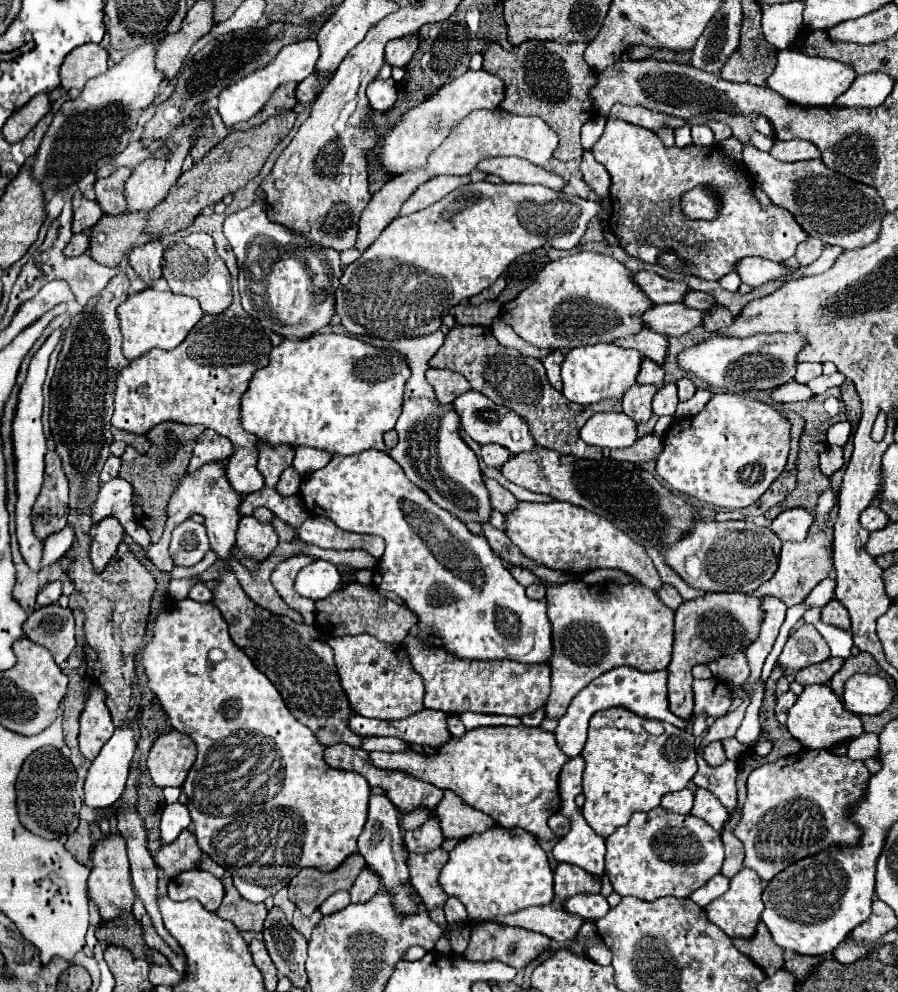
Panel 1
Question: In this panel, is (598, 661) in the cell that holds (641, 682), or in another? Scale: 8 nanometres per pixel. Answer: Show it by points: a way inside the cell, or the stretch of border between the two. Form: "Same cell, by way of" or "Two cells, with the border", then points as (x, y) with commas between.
Two cells, with the border (557, 720), (565, 716), (572, 699), (586, 685), (600, 677), (602, 673), (610, 671), (610, 669), (628, 666), (643, 672), (667, 670)

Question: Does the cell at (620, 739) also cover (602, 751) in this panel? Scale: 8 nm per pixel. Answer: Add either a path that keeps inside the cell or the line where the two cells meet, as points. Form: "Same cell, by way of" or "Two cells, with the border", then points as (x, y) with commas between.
Same cell, by way of (612, 740)

